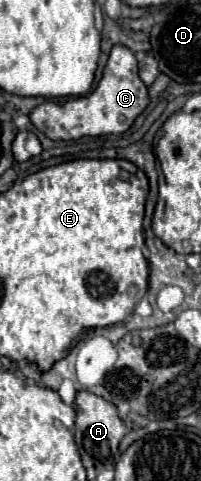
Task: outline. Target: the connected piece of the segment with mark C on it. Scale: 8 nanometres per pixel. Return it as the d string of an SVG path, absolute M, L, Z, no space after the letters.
M116 44L110 52L104 76L98 82L96 90L86 96L70 98L64 104L44 102L30 112L30 122L52 140L76 140L82 136L104 136L104 134L122 134L150 104L148 88L138 76L138 62L130 48Z

